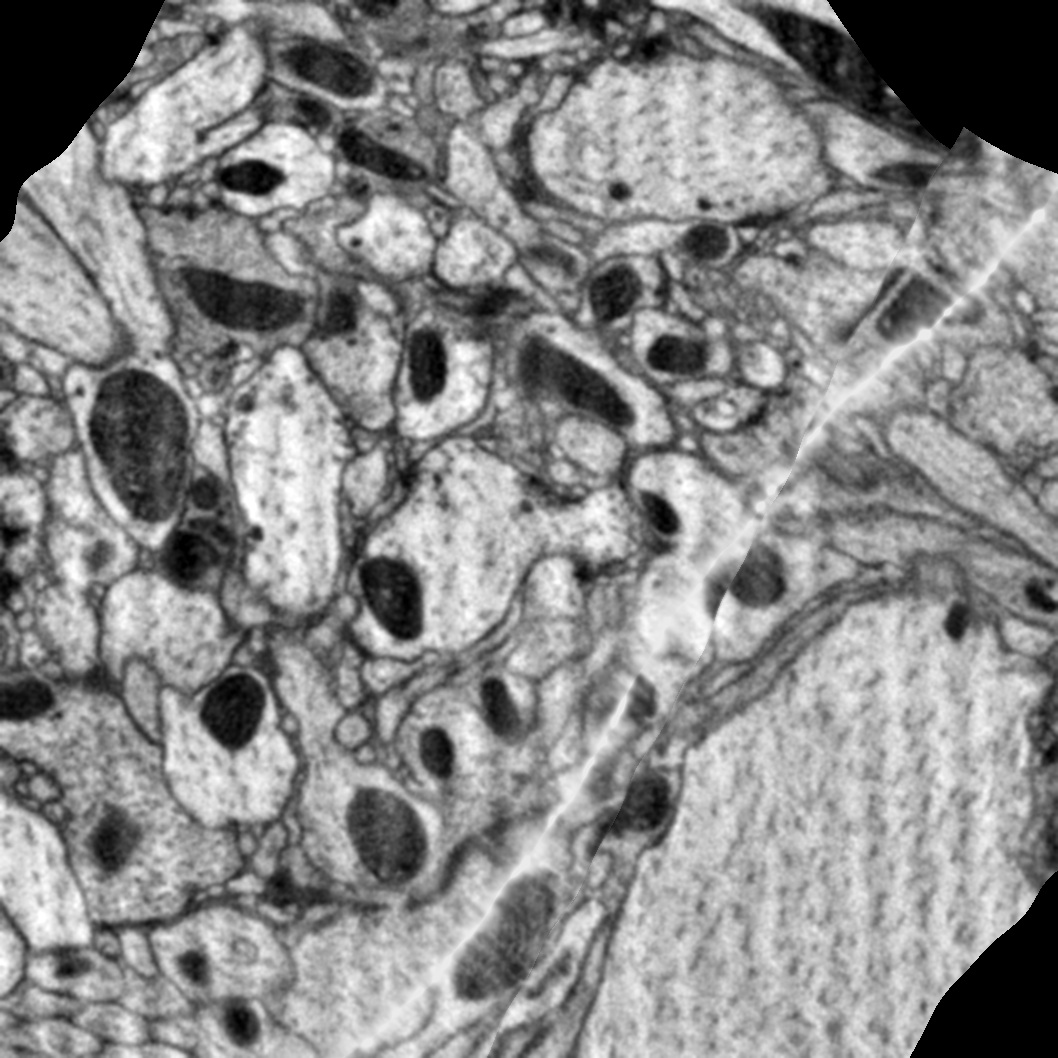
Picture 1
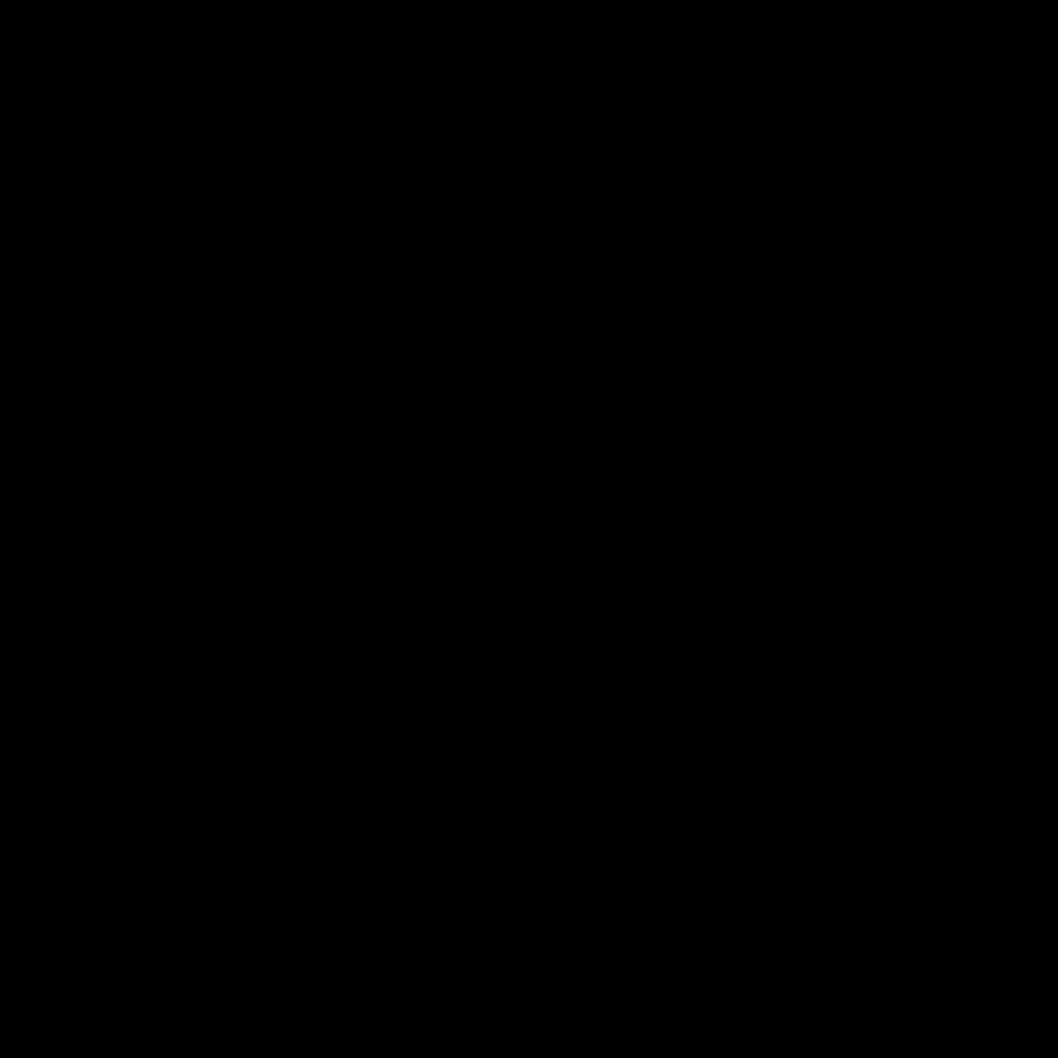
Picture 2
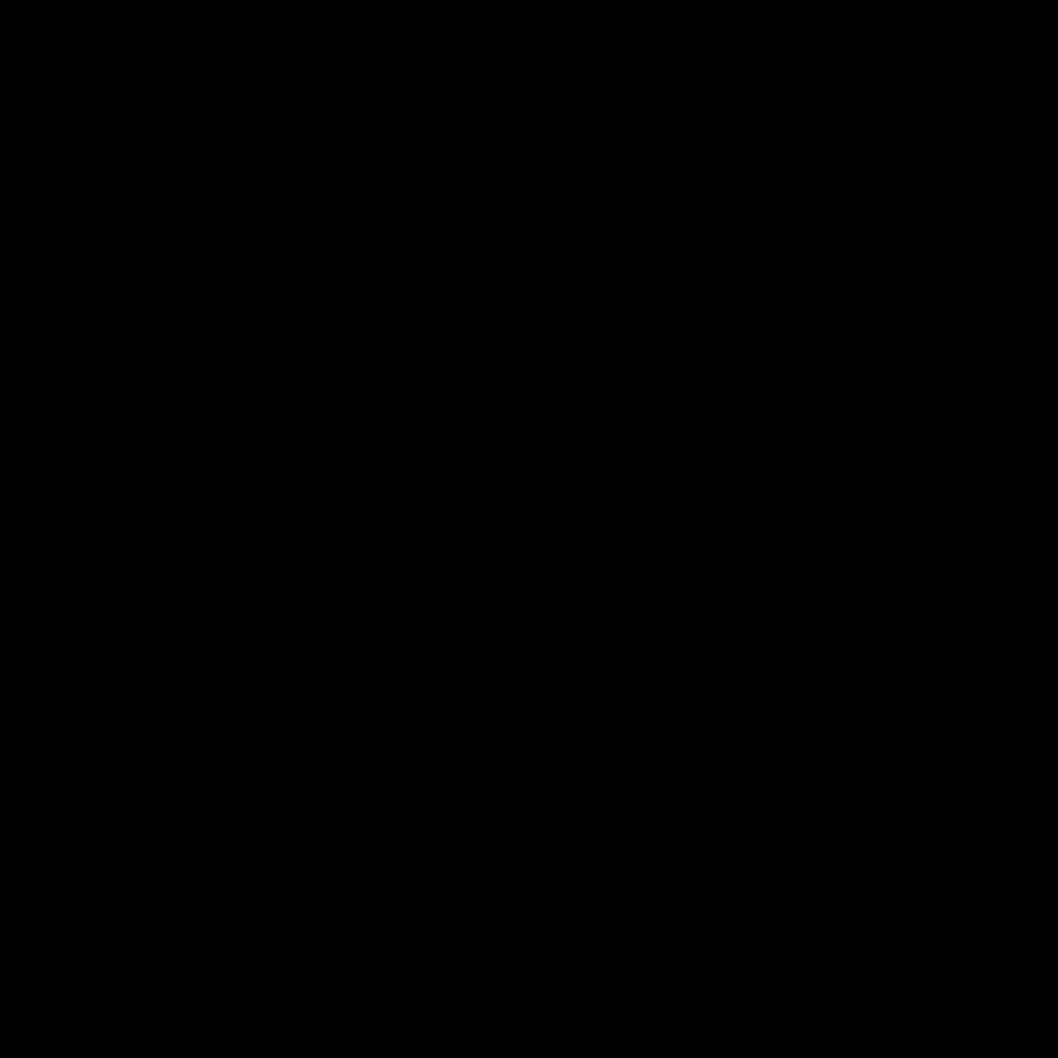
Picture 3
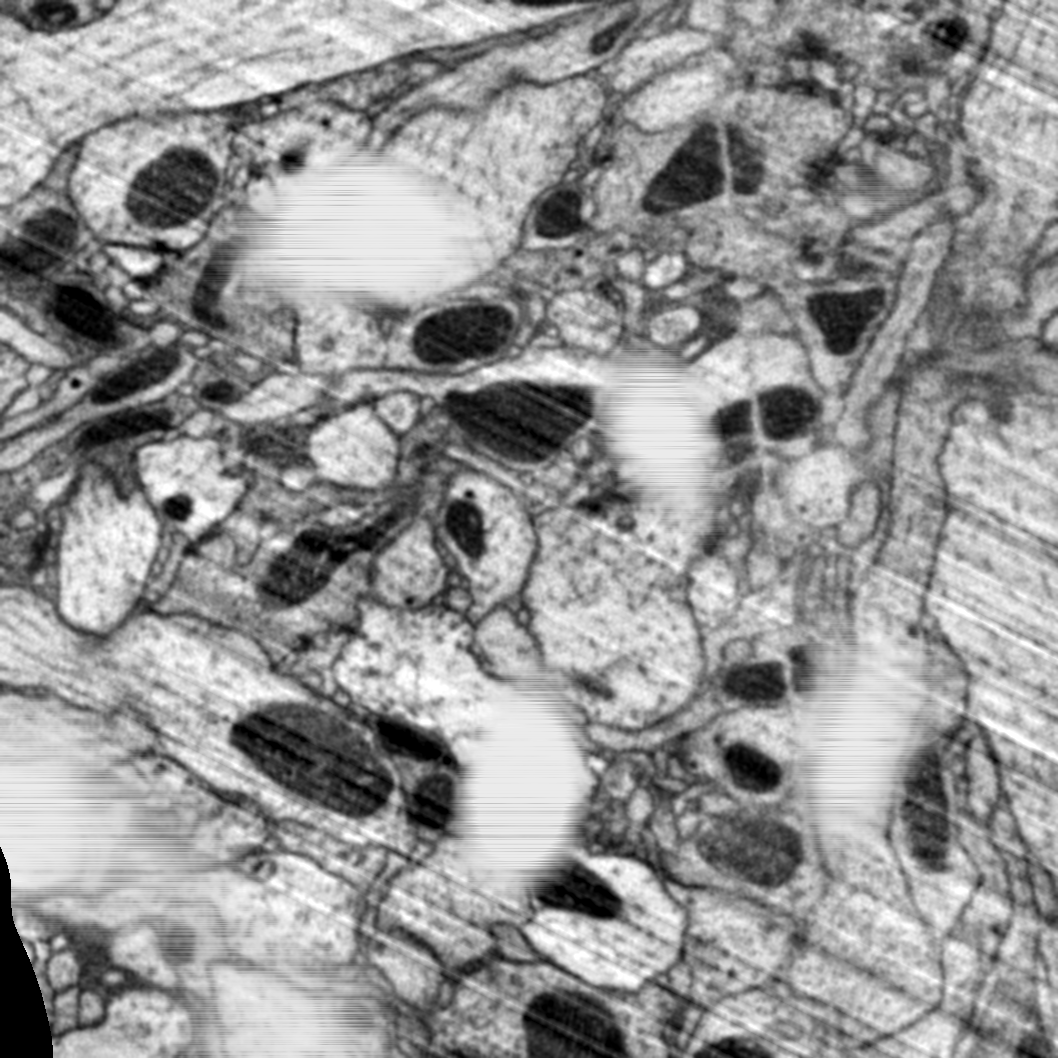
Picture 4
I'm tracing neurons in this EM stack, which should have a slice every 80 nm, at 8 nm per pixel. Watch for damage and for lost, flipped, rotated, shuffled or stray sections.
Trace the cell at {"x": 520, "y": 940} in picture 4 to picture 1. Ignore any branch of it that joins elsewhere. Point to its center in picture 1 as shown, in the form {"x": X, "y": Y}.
{"x": 138, "y": 688}

